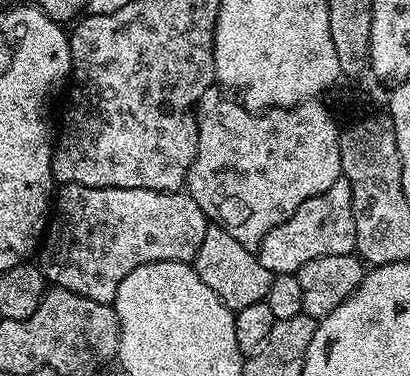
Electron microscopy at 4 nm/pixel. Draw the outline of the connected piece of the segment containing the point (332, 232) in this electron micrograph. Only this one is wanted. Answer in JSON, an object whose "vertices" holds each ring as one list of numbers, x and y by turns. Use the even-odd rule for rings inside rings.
{"vertices":[[341,178,317,196,306,198,282,226,274,226,266,238,262,238,258,255,262,266,278,276,290,276,306,262,314,258,327,256,350,256,356,252,356,227,354,226,354,210,352,209,352,191,350,182]]}

